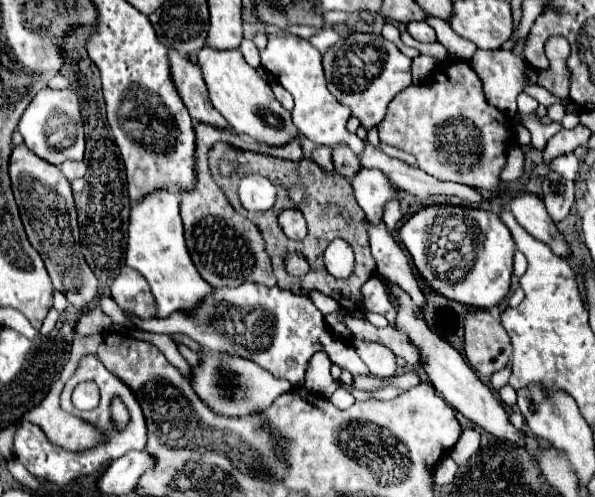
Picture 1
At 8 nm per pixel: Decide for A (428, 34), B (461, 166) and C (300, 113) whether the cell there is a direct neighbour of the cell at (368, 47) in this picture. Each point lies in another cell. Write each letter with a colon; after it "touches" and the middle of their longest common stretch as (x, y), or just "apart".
A: apart
B: touches (391, 101)
C: touches (330, 90)

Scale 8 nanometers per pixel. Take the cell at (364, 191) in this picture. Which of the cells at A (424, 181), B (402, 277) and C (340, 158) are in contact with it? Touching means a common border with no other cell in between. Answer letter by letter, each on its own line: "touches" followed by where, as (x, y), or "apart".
A: touches (383, 174)
B: touches (372, 221)
C: touches (356, 173)

